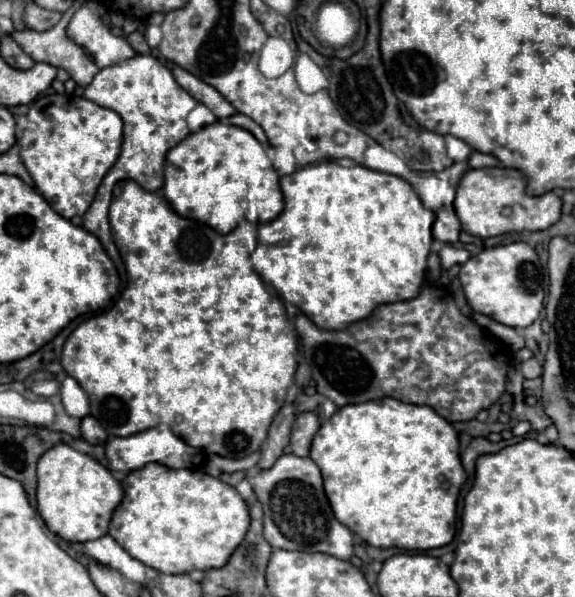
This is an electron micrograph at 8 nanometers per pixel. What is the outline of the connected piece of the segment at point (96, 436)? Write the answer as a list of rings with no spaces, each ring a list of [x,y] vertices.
[[[84,416],[84,418],[82,418],[80,432],[82,432],[82,438],[84,438],[88,444],[106,444],[106,440],[108,440],[108,432],[106,432],[106,430],[100,426],[100,422],[96,422],[96,418],[92,418],[92,416]]]

